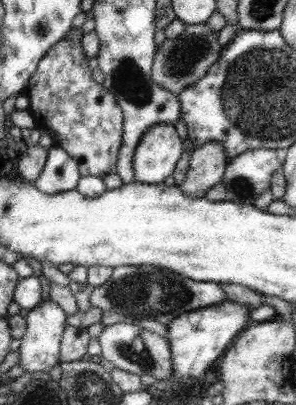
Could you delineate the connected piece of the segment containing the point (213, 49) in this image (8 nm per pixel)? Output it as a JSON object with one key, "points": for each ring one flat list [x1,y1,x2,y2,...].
{"points":[[205,23,186,25,180,35,172,39,164,38,156,47,150,71,150,78,154,83,177,96,185,87,204,78,210,65,218,60,222,49,216,40,218,32,211,32,204,25]]}

